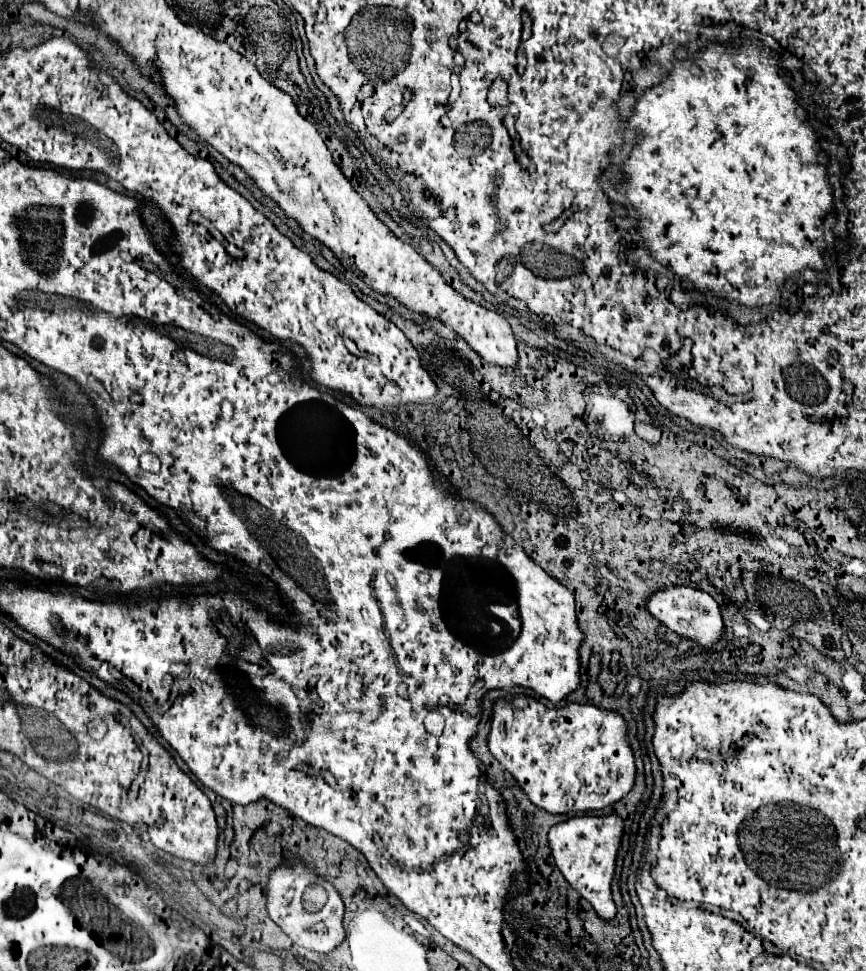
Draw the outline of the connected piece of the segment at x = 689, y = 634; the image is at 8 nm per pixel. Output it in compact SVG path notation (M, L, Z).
M670 586L656 590L646 602L644 610L654 616L662 626L676 632L680 638L694 640L704 648L712 648L724 636L724 618L720 612L720 604L704 590L688 588L688 586Z

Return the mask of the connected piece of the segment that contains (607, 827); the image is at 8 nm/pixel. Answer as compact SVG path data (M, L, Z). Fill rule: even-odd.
M616 814L612 816L576 816L562 824L556 824L548 832L550 850L554 862L562 876L592 904L600 918L610 920L616 916L616 906L612 900L612 874L616 868L616 858L606 856L606 852L618 852L624 834L624 820Z

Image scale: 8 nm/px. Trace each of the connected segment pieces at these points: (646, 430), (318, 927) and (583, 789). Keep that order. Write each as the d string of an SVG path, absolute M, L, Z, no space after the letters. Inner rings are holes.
M636 421L635 432L643 440L657 444L661 439L661 429L654 424Z
M282 864L272 872L272 876L268 880L268 914L292 938L294 944L298 944L306 950L328 954L328 952L336 950L346 938L346 932L342 928L344 902L340 900L340 896L332 884L326 884L324 878L320 878L316 872L304 868L302 864L296 864L296 866ZM310 888L324 888L324 890L312 890L312 908L308 910L304 898L310 892Z
M530 698L526 708L516 710L510 704L494 702L488 748L502 768L516 778L530 802L550 814L602 810L622 800L636 782L634 750L628 740L628 724L624 716L616 710L604 710L594 704L568 704L550 710L536 698Z

